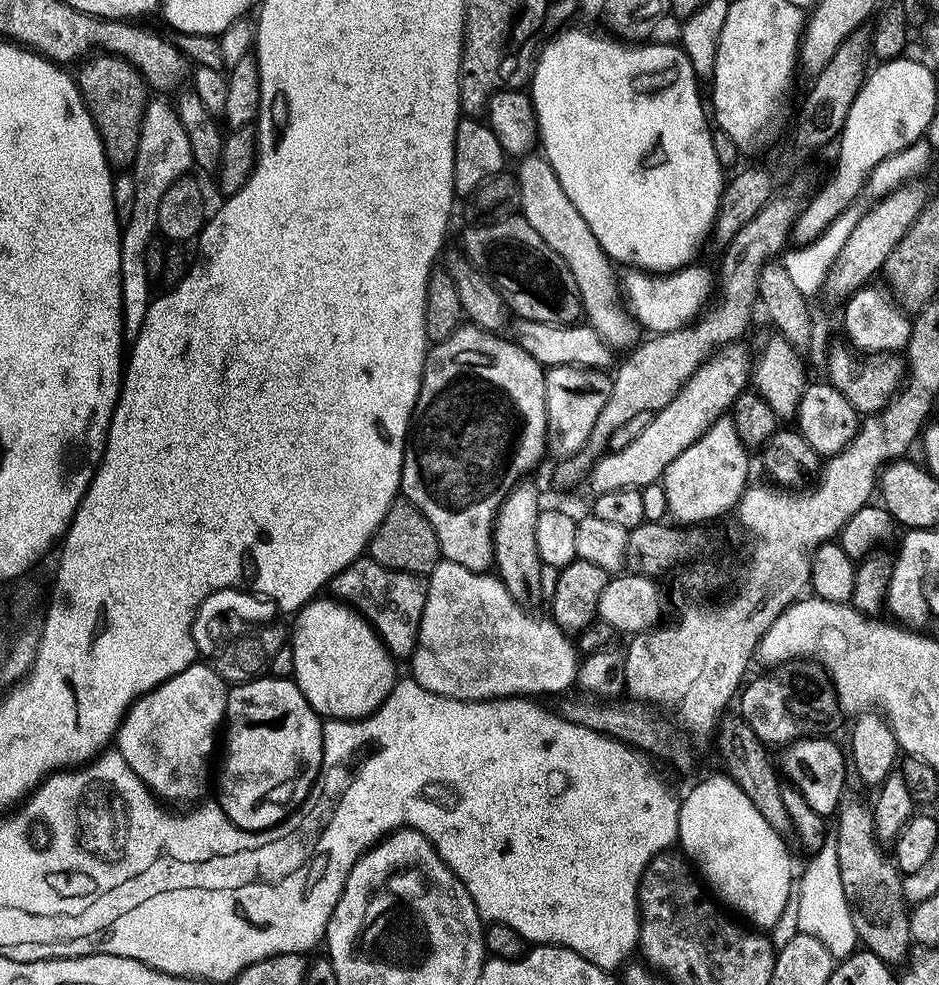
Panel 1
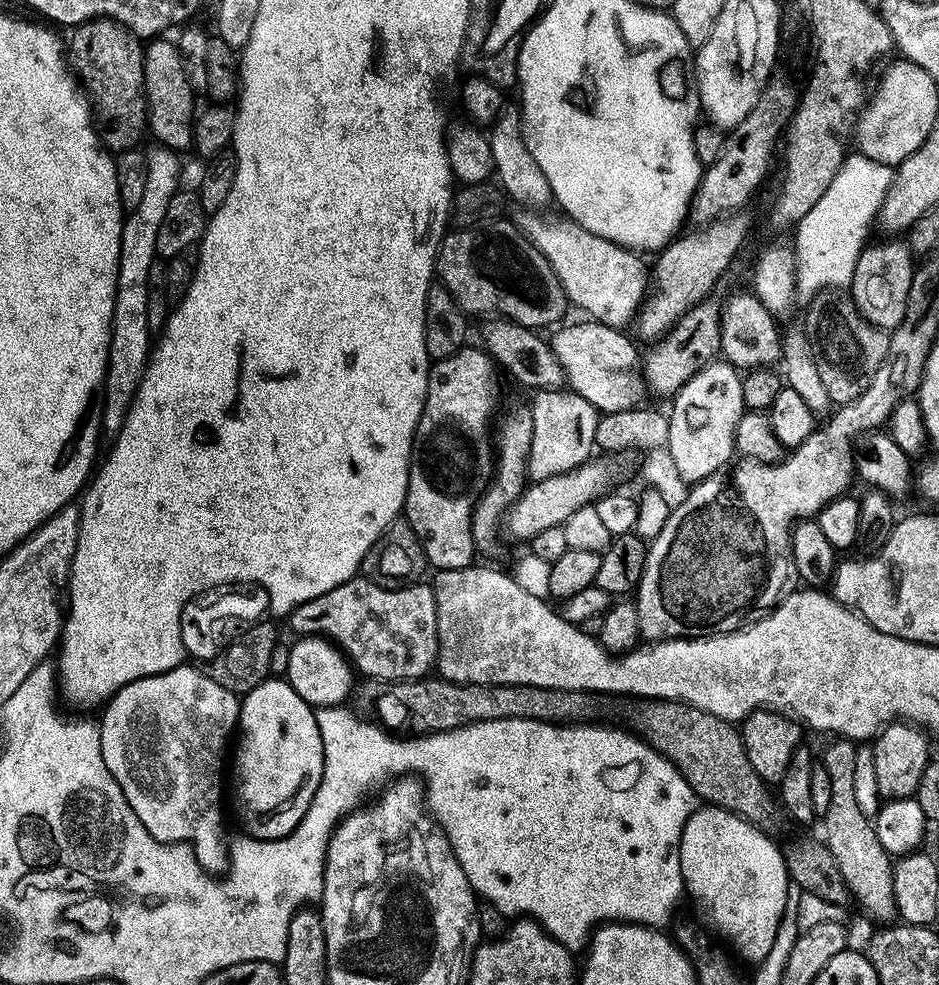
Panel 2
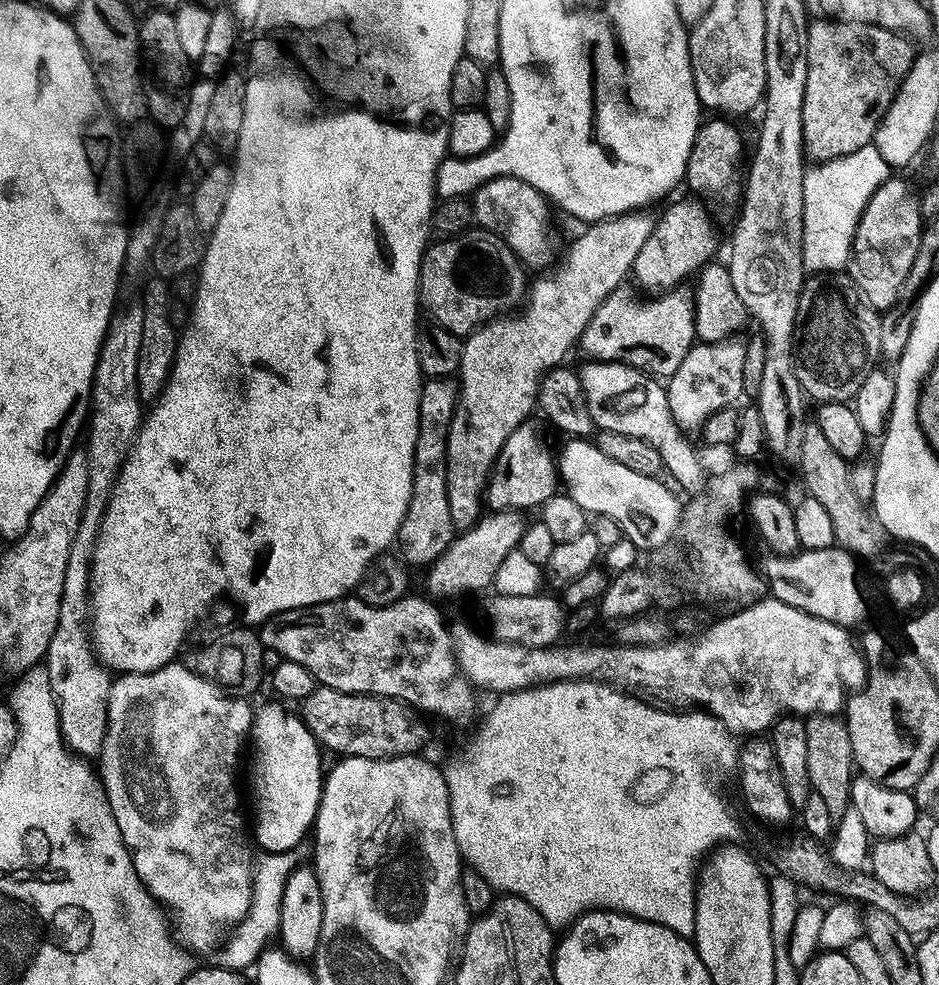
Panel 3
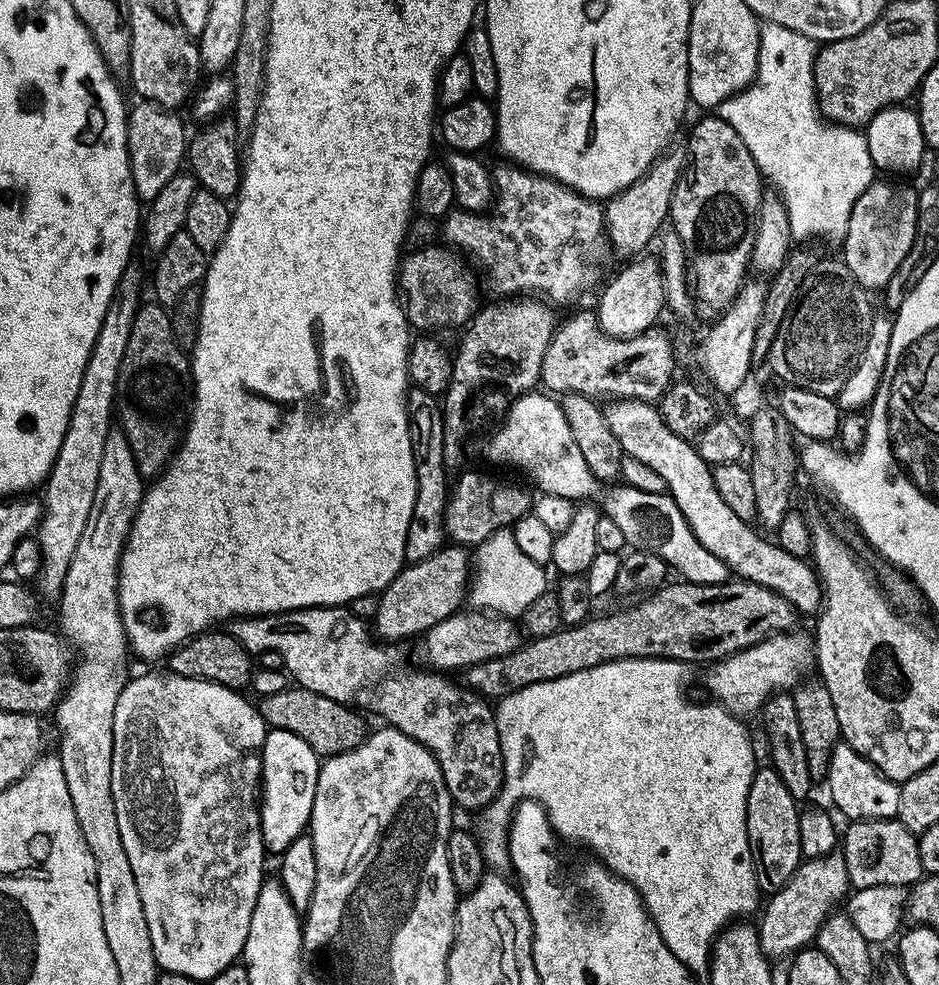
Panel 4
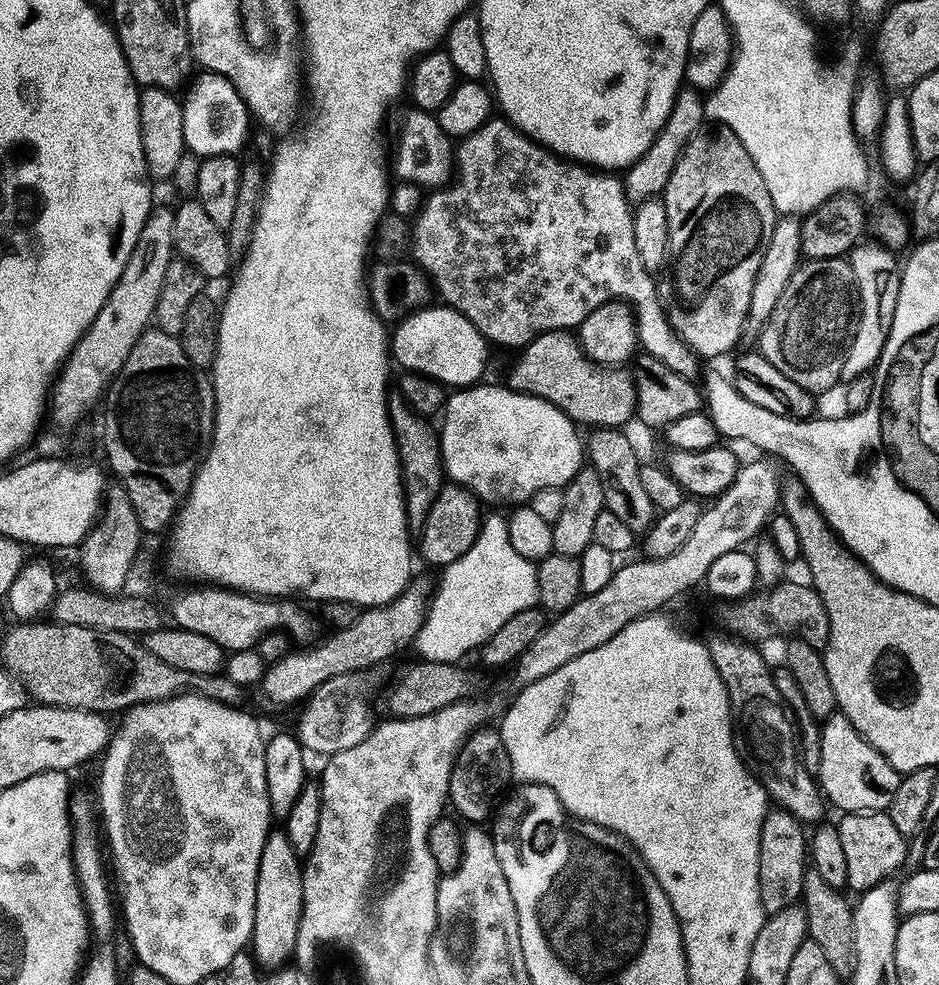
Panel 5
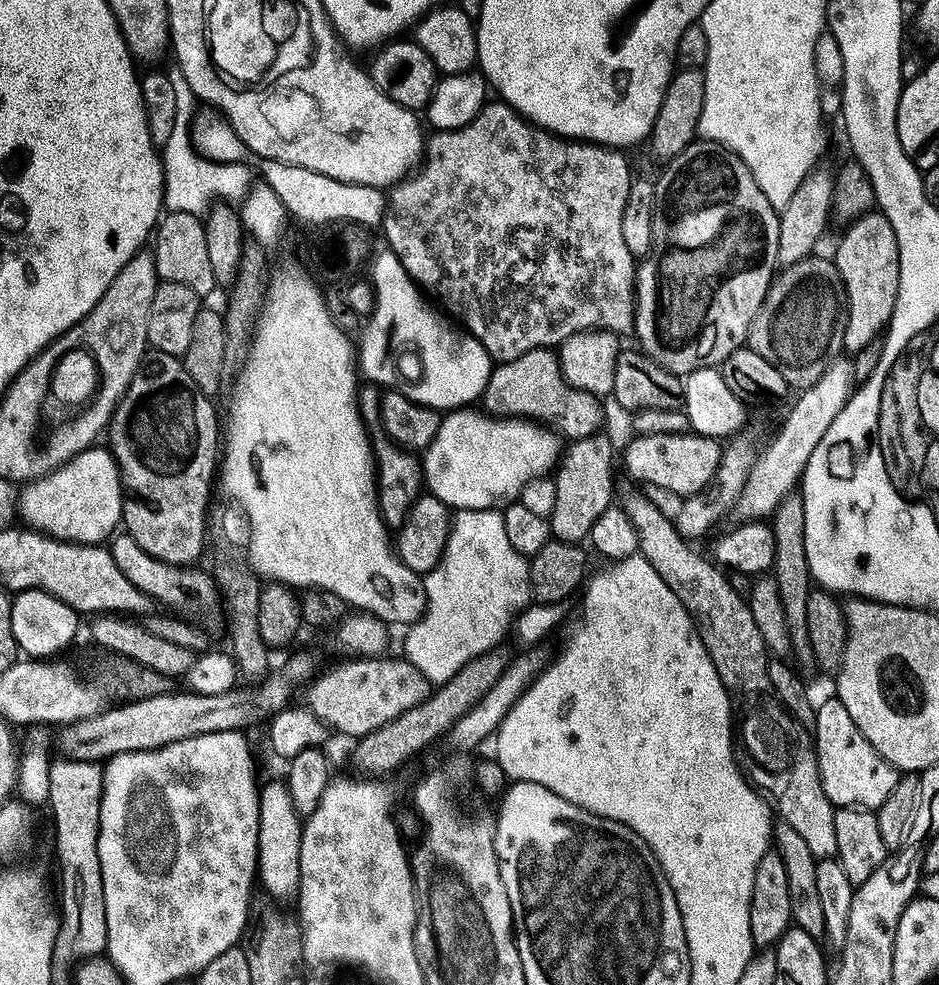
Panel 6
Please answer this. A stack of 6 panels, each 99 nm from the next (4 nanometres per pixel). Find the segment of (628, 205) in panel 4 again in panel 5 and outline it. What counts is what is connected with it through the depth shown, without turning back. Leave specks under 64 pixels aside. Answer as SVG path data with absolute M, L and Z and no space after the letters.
M691 86L681 87L670 110L670 118L666 118L666 126L662 126L654 142L650 142L650 150L646 150L646 154L642 154L642 158L635 160L623 173L624 193L629 201L646 201L663 193L666 182L670 182L670 174L674 174L674 166L682 150L688 145L690 138L701 131L703 124L700 123L705 123L704 102L705 97L697 89Z

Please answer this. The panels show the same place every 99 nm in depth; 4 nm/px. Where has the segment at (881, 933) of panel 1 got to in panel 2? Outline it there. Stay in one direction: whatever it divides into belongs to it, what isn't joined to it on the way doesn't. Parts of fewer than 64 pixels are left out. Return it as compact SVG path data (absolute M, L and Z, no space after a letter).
M836 738L831 741L833 744L829 746L828 749L824 752L824 760L822 760L822 767L826 770L826 774L830 778L830 806L826 806L826 810L822 814L822 824L824 820L824 835L822 835L822 840L824 844L826 844L829 848L830 854L833 855L834 862L837 863L838 870L841 871L841 876L850 891L851 897L860 904L861 908L870 916L878 919L884 920L880 922L886 922L886 920L890 917L893 919L896 914L896 900L893 898L893 865L894 860L893 857L889 856L887 850L882 846L882 842L878 842L878 834L876 833L876 829L874 827L873 821L866 815L862 814L862 810L858 807L858 801L856 799L856 795L854 795L854 758L856 757L856 749L857 745L853 743L853 741L846 740L843 738Z

